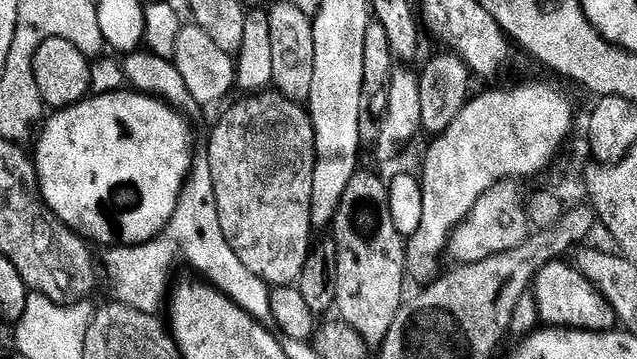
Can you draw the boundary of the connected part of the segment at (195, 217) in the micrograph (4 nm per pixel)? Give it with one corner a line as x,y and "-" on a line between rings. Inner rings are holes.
198,159
191,164
190,173
182,188
180,199
176,203
176,211
169,225
144,245
116,245
105,250
106,258
101,258
100,265
104,270
104,281
110,284
110,293
115,302
124,307
132,307
136,311
153,313
163,312
172,289
170,275
174,264
183,257
201,280
218,289
232,303
236,303
245,313
263,323
271,320
270,292
271,286
261,281
240,259
236,259
236,251
228,247
228,239
224,239
224,231
220,231
220,215
216,207
216,195
212,187
212,171
205,160
-
150,253
154,256
154,265
158,269
150,269

